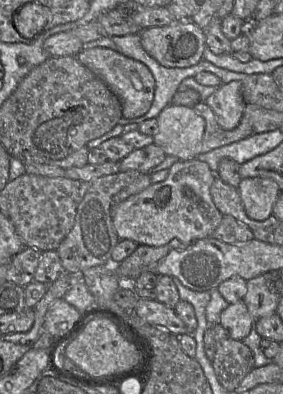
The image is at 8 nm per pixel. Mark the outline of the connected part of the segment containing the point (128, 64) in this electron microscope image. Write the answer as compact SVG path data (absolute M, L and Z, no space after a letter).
M104 47L84 49L76 55L76 58L100 78L119 98L123 117L136 118L149 111L154 100L155 80L152 72L145 64Z

